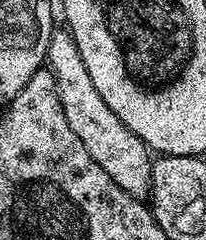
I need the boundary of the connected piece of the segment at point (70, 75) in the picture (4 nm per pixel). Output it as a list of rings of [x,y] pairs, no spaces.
[[[54,30],[46,63],[58,83],[58,100],[64,109],[64,117],[76,137],[80,137],[80,145],[88,149],[88,157],[92,157],[126,195],[132,199],[147,198],[152,189],[152,152],[132,129],[124,125],[124,121],[120,121],[120,117],[116,117],[116,113],[112,113],[112,109],[108,109],[108,105],[104,105],[104,97],[96,93],[96,85],[92,85],[92,77],[88,77],[88,69],[84,69],[80,49],[69,30]]]

